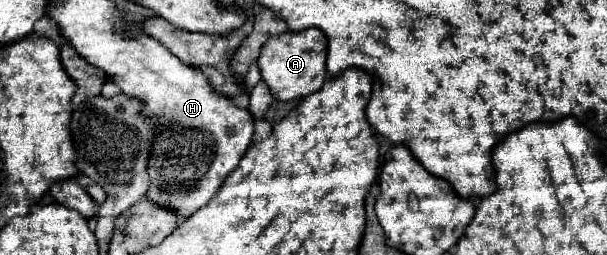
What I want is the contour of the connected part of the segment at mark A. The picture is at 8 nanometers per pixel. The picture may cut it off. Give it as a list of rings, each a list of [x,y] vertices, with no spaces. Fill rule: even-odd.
[[[306,28],[302,32],[284,32],[274,36],[264,44],[258,68],[262,82],[268,86],[272,96],[280,102],[290,102],[296,98],[304,98],[322,88],[326,74],[326,36],[318,28]]]

